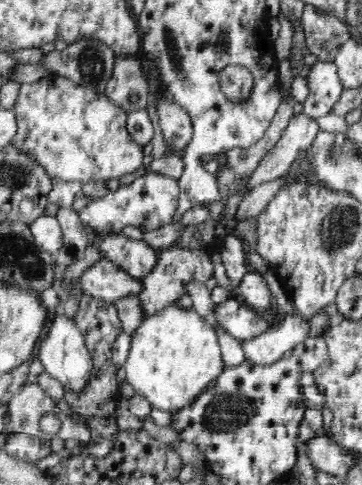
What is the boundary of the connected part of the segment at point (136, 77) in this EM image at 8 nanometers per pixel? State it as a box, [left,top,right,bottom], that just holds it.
[104,55,149,111]

